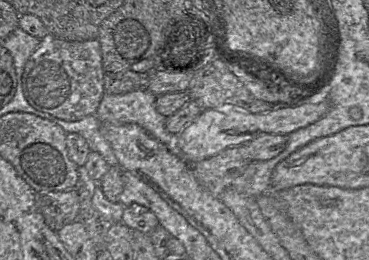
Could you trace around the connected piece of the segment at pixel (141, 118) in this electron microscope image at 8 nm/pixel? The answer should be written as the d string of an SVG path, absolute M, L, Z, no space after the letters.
M140 89L125 94L104 94L96 117L101 123L113 125L136 124L178 158L183 158L178 135L166 130L166 117L157 112L157 96L147 89Z

